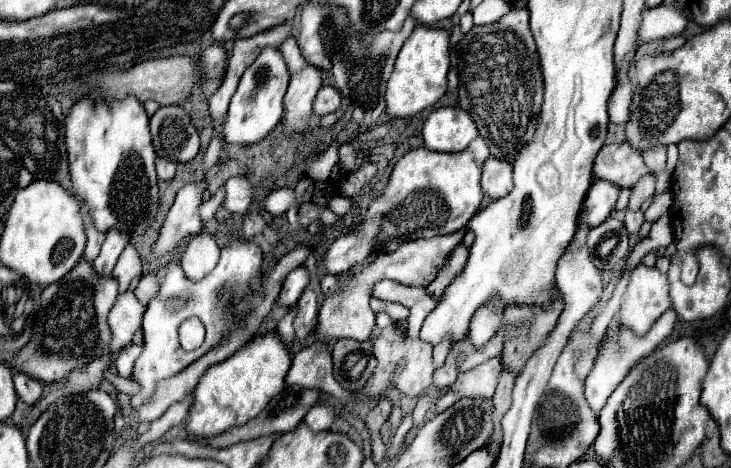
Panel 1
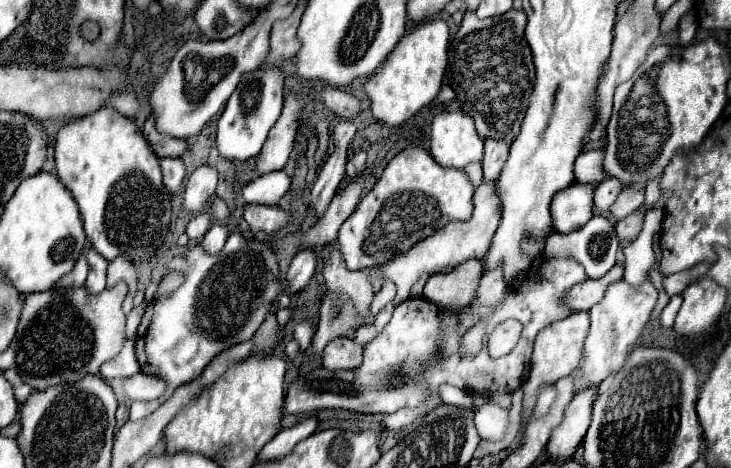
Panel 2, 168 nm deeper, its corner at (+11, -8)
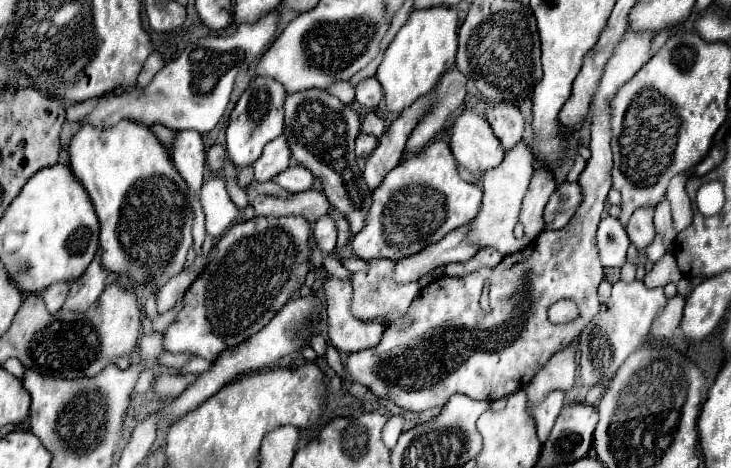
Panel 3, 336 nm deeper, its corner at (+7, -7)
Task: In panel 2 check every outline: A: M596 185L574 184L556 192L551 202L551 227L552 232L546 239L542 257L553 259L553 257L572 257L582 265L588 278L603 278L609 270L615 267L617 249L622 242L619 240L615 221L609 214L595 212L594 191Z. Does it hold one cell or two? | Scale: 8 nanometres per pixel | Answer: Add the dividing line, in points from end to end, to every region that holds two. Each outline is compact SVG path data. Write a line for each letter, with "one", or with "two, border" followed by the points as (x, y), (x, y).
A: two, border (595, 212), (575, 230), (568, 233), (552, 231)

